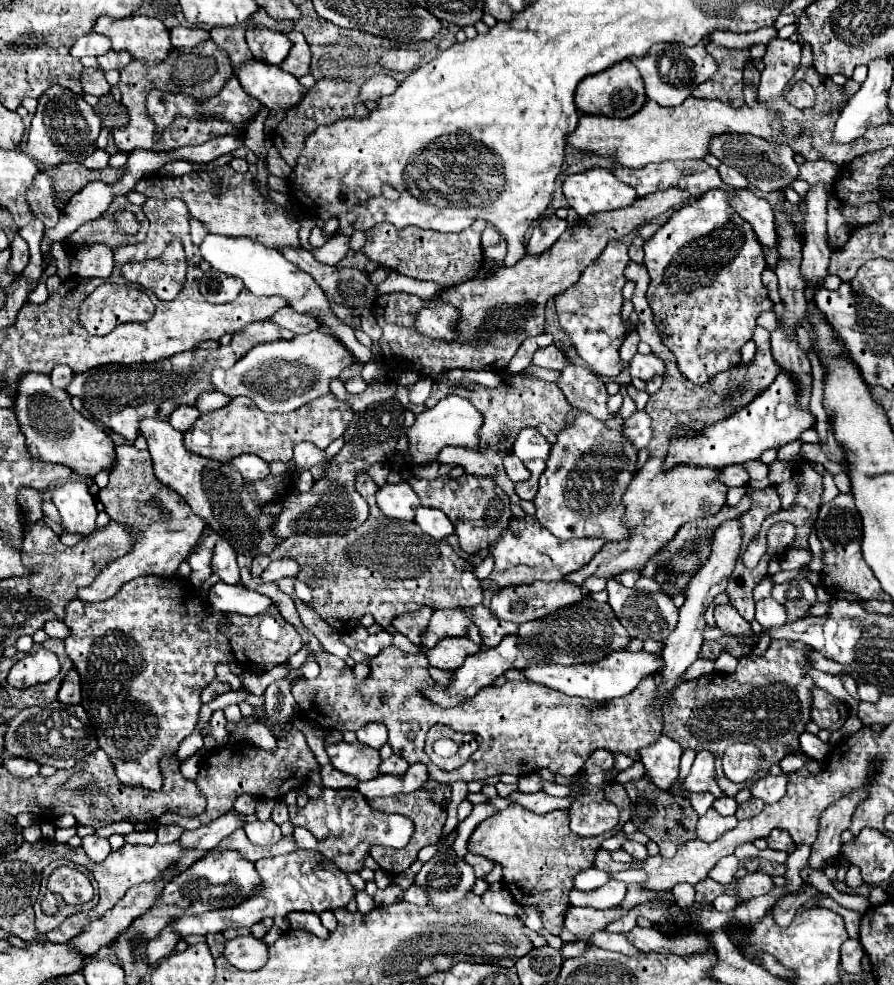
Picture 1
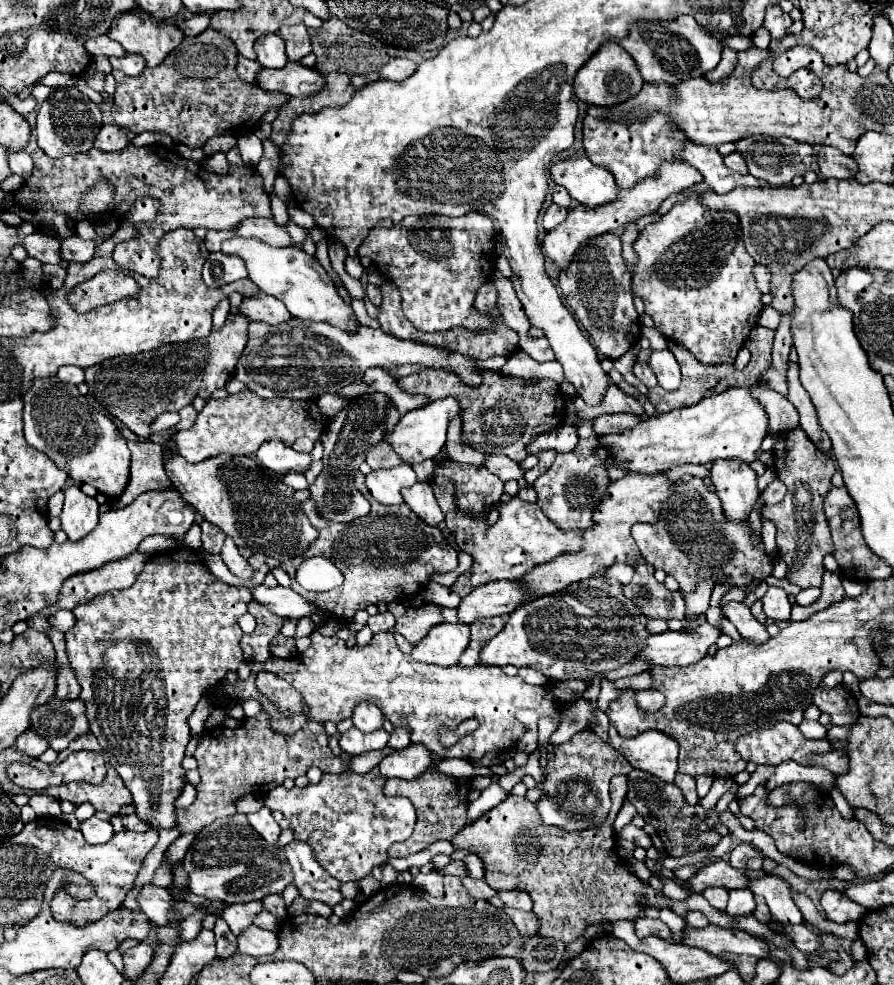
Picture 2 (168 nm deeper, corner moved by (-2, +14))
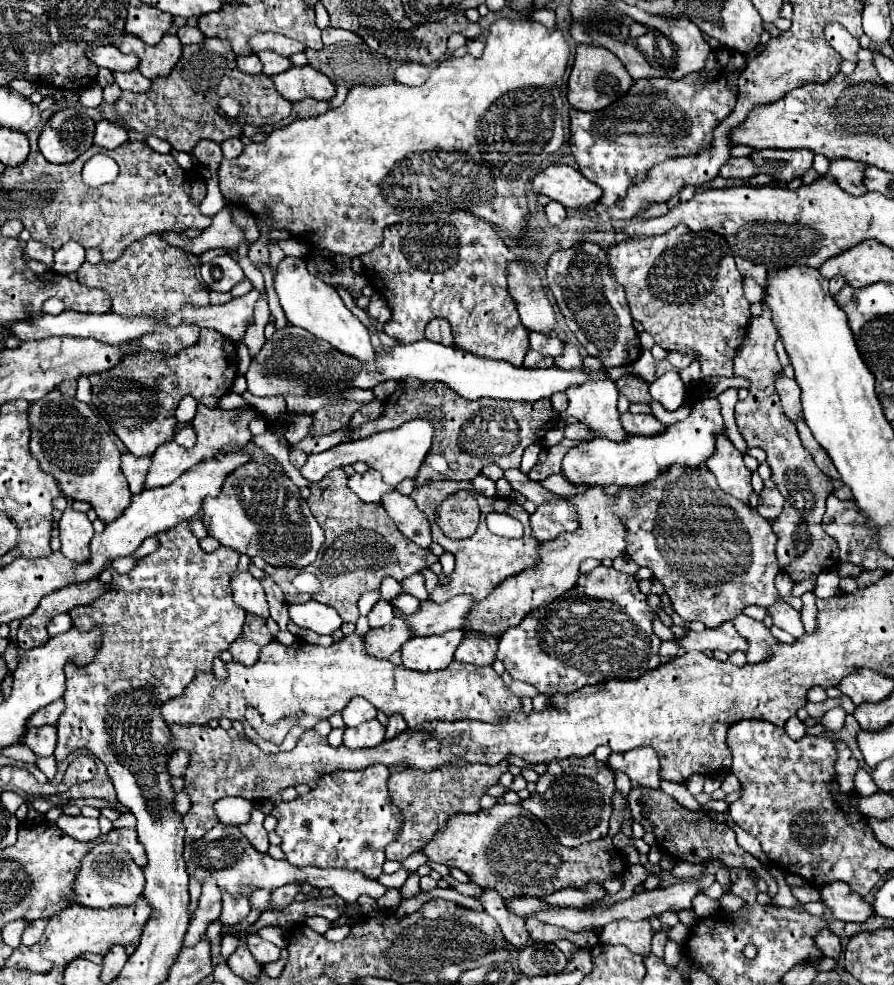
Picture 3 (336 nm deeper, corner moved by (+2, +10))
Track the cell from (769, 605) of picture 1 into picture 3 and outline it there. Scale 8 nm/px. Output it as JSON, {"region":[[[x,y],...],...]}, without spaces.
{"region":[[[775,602],[767,608],[769,616],[773,618],[773,624],[789,634],[793,634],[795,638],[801,638],[805,634],[799,612],[795,612],[787,602]]]}

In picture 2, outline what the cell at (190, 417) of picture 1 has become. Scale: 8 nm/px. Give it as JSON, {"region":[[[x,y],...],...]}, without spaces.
{"region":[[[189,404],[189,406],[185,406],[185,408],[179,410],[179,416],[181,416],[181,422],[177,424],[177,430],[187,430],[187,428],[193,426],[193,422],[195,422],[195,418],[197,418],[197,412],[195,412],[195,408]]]}

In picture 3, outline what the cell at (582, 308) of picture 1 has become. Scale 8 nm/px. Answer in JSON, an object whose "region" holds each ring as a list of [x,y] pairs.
{"region":[[[579,242],[567,250],[559,250],[549,258],[547,266],[547,282],[557,300],[559,310],[563,312],[569,330],[577,336],[579,344],[595,358],[599,358],[605,366],[625,366],[639,358],[639,334],[633,328],[633,318],[629,314],[629,306],[625,300],[625,292],[621,284],[613,278],[613,270],[609,268],[609,254],[595,242]]]}

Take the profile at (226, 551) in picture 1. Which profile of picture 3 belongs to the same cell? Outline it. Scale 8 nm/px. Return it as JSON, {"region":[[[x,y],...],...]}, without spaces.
{"region":[[[235,570],[231,576],[231,588],[237,606],[241,606],[245,612],[253,612],[261,618],[269,618],[269,606],[265,600],[263,586],[259,580],[255,580],[249,574],[249,570]]]}

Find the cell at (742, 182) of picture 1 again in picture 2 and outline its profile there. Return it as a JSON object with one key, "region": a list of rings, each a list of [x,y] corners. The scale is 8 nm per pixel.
{"region":[[[733,152],[733,154],[725,156],[725,166],[729,170],[733,170],[733,172],[739,172],[739,174],[747,174],[749,172],[747,164],[745,164],[745,160],[743,160],[743,156],[739,152]]]}

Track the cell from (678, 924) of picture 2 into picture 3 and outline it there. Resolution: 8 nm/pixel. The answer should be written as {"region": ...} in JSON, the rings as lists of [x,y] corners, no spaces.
{"region":[[[667,938],[664,947],[664,960],[668,966],[676,967],[683,957],[682,950],[683,945],[677,944],[675,940]]]}

